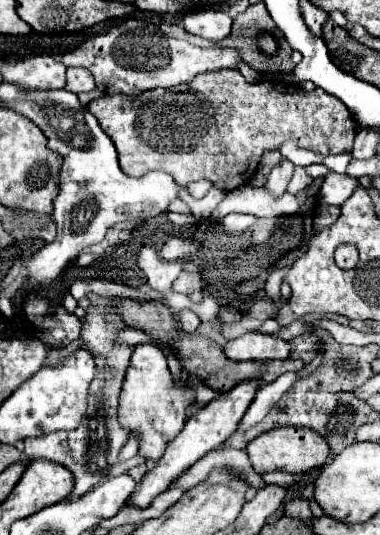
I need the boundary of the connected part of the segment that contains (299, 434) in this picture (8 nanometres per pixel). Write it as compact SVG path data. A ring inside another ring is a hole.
M275 428L275 430L261 434L261 438L255 438L253 442L249 442L247 454L249 454L251 466L261 476L267 472L277 472L277 470L301 476L301 474L311 472L313 468L323 466L329 460L329 446L313 430L307 430L307 428Z

